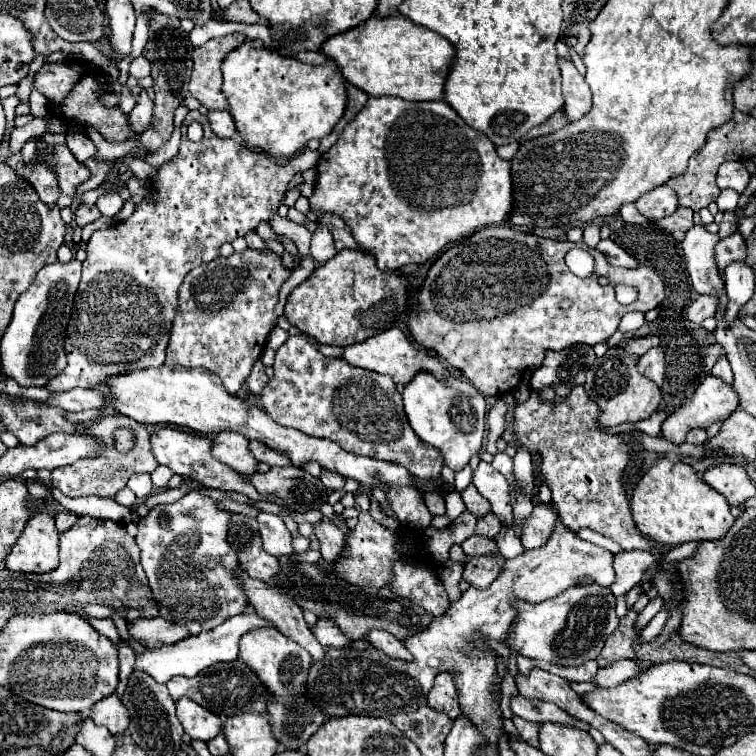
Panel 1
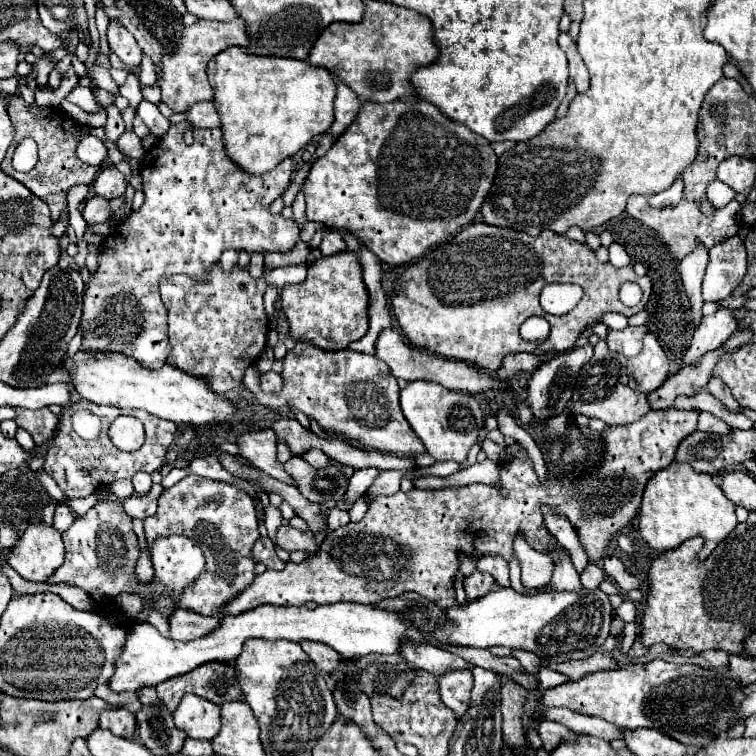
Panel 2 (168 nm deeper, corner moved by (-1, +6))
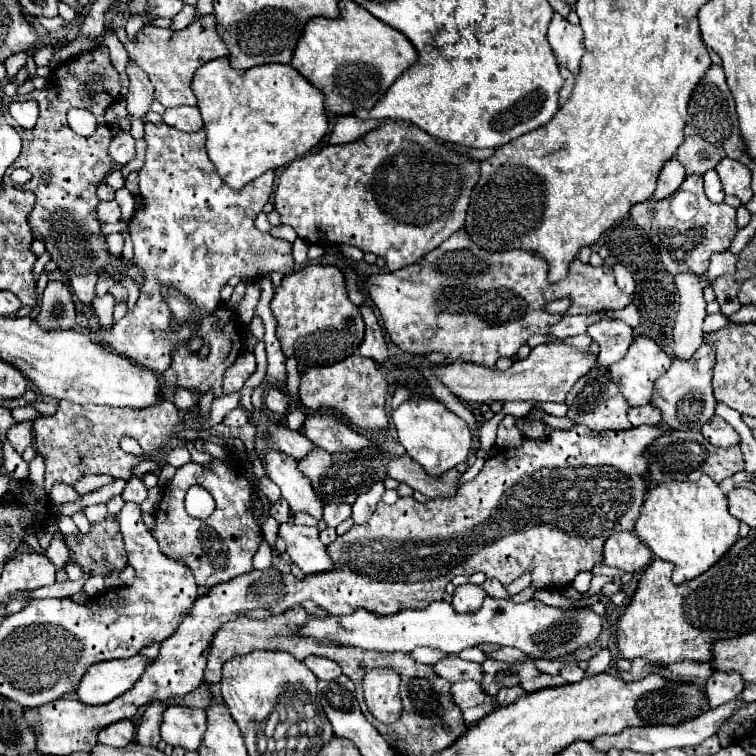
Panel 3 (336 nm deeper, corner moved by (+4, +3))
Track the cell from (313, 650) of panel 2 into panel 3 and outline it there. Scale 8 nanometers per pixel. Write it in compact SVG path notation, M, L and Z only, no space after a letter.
M309 656L303 660L307 664L307 668L319 678L319 680L333 680L337 676L341 676L341 666L329 658L323 656Z

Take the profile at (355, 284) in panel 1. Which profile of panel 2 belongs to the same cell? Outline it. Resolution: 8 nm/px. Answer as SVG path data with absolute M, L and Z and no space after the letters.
M352 251L332 257L320 257L308 265L308 277L300 285L286 285L280 293L282 311L290 323L294 341L308 341L324 351L346 349L368 331L368 291L362 283L362 269Z

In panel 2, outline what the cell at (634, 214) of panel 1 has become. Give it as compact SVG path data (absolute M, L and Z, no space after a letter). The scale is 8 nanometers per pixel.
M632 195L628 199L628 205L626 205L626 213L630 217L642 221L646 227L654 229L662 237L664 245L668 247L668 251L674 255L676 261L680 261L690 251L694 251L694 247L698 243L704 243L704 247L710 249L716 243L722 243L724 239L734 237L738 233L738 229L742 227L742 213L740 213L740 209L742 209L742 205L738 201L730 201L726 207L714 209L712 215L706 215L706 213L700 211L700 203L688 201L688 199L682 199L676 207L654 209L654 207L648 205L646 197L642 197L642 195Z

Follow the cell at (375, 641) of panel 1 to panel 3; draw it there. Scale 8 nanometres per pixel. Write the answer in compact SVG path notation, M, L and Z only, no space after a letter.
M447 656L447 658L439 660L437 664L433 664L431 668L435 670L435 674L439 674L447 682L459 682L459 680L481 682L481 678L483 678L481 664L461 660L459 656Z

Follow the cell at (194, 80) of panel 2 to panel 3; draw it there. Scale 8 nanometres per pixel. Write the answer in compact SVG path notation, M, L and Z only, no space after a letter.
M207 14L207 16L201 16L199 20L193 20L183 30L145 26L145 28L139 30L135 44L129 42L123 28L117 28L117 36L125 44L131 60L137 62L145 70L149 80L153 82L155 100L159 100L165 108L175 108L175 106L181 106L181 104L191 104L191 106L197 104L197 98L195 98L193 88L191 88L195 70L209 60L227 56L227 44L217 34L213 14Z

